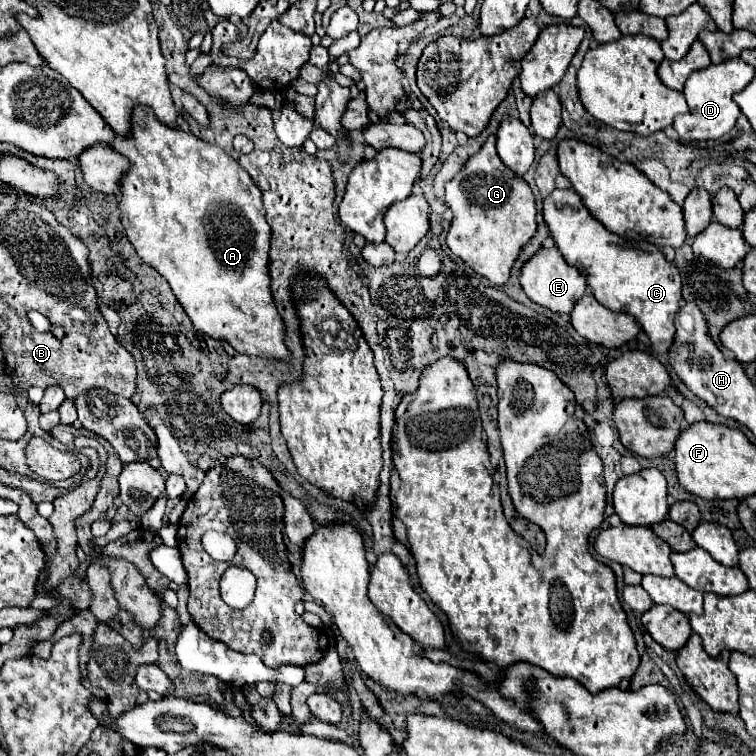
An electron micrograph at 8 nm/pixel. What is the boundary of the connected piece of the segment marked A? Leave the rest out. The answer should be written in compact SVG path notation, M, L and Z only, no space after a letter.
M136 106L134 112L132 112L132 134L130 136L118 136L110 142L110 148L118 154L122 154L124 158L128 158L130 162L130 168L126 170L126 174L122 176L120 180L120 202L118 202L118 208L120 208L120 222L122 226L126 228L126 236L128 240L132 242L132 246L136 248L136 254L142 258L142 260L148 260L148 264L160 272L172 292L176 294L178 302L182 304L186 314L189 316L194 328L202 334L208 334L212 338L218 338L218 340L226 340L234 350L242 352L242 354L248 354L248 356L268 356L268 358L274 358L274 360L290 360L290 352L284 344L284 322L274 306L274 300L272 300L272 292L270 292L270 276L268 276L268 252L270 252L270 226L266 224L266 218L264 218L264 206L262 206L262 192L258 190L258 186L254 184L254 180L250 178L250 174L246 174L246 170L240 168L240 164L230 158L224 150L220 150L218 146L214 144L208 144L200 138L196 138L194 134L190 132L184 132L180 128L170 128L166 126L164 122L160 122L154 114L152 114L152 108L146 108L146 106Z

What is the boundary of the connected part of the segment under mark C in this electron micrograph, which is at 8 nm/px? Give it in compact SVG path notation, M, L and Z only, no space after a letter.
M554 190L544 198L544 220L564 260L582 270L596 300L614 310L632 314L652 342L656 354L666 354L674 342L674 316L682 300L682 278L662 250L650 242L630 244L606 230L584 206L574 190Z

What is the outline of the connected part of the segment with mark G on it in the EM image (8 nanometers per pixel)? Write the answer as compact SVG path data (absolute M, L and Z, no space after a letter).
M490 136L480 152L446 184L446 206L454 212L446 238L452 254L466 262L476 274L488 278L492 286L506 284L512 264L536 234L538 224L534 194L524 178L500 162L494 136Z

